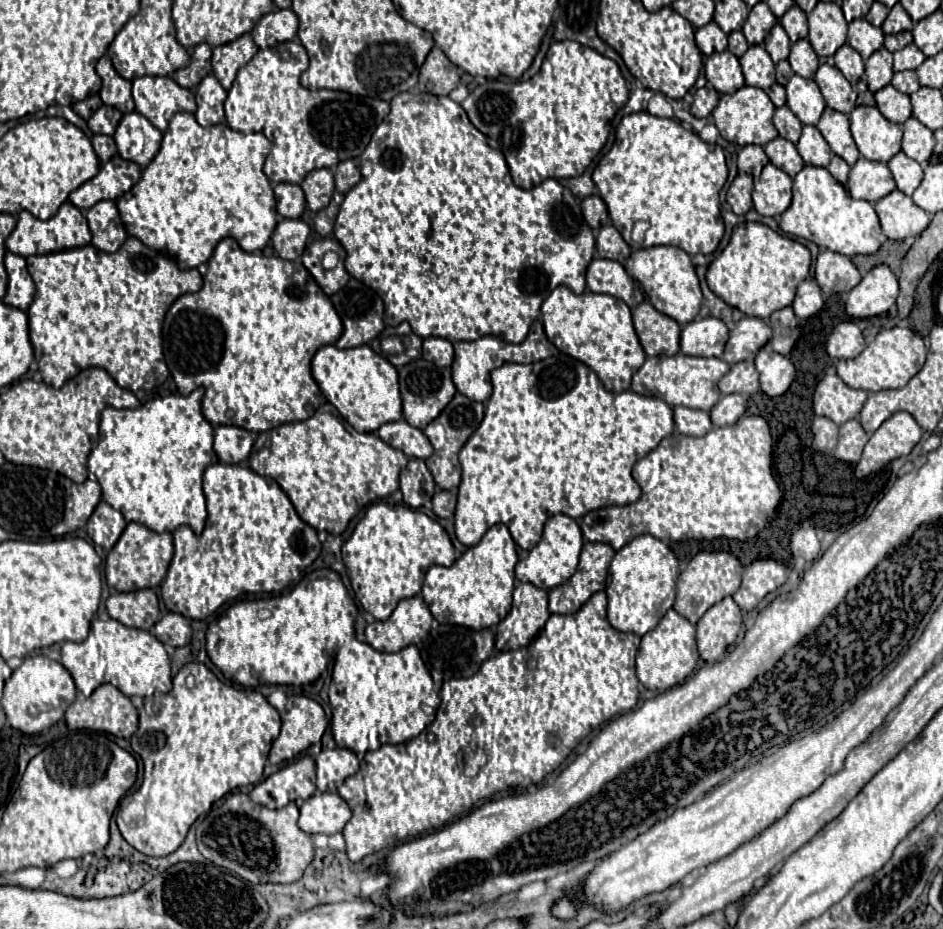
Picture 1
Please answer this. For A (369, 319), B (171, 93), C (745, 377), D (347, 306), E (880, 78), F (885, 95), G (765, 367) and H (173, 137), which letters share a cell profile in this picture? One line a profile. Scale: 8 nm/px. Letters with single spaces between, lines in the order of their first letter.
A D
B
C
E
F
G
H

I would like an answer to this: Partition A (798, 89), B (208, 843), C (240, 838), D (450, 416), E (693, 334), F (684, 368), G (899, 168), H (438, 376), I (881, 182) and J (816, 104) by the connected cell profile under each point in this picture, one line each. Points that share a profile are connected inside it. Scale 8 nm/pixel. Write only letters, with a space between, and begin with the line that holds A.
A J
B C
D
E
F
G
H
I

